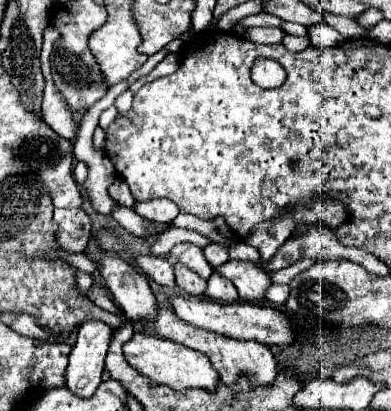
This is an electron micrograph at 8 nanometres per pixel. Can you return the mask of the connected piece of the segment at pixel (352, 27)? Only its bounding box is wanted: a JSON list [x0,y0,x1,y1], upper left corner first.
[324,16,367,39]

